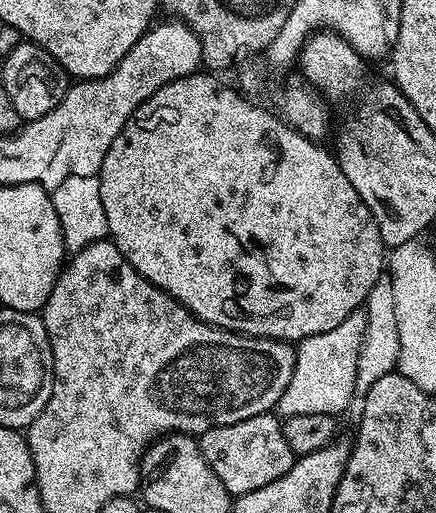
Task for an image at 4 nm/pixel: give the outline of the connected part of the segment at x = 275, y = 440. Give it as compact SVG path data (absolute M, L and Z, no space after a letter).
M273 412L252 415L248 419L240 419L240 423L212 427L197 438L197 443L204 459L208 459L208 467L216 471L216 479L224 483L231 495L251 493L260 487L268 487L268 483L276 483L276 479L288 472L296 460L292 447L288 447L288 442L284 440L282 421Z

